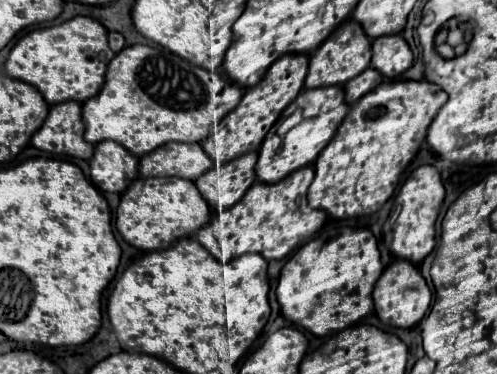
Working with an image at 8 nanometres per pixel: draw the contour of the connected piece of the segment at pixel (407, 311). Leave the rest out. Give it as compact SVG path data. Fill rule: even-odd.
M395 260L377 280L373 290L373 302L375 302L375 314L383 324L395 328L413 328L421 322L421 318L429 310L431 290L421 272L417 270L417 266L413 266L407 260Z

